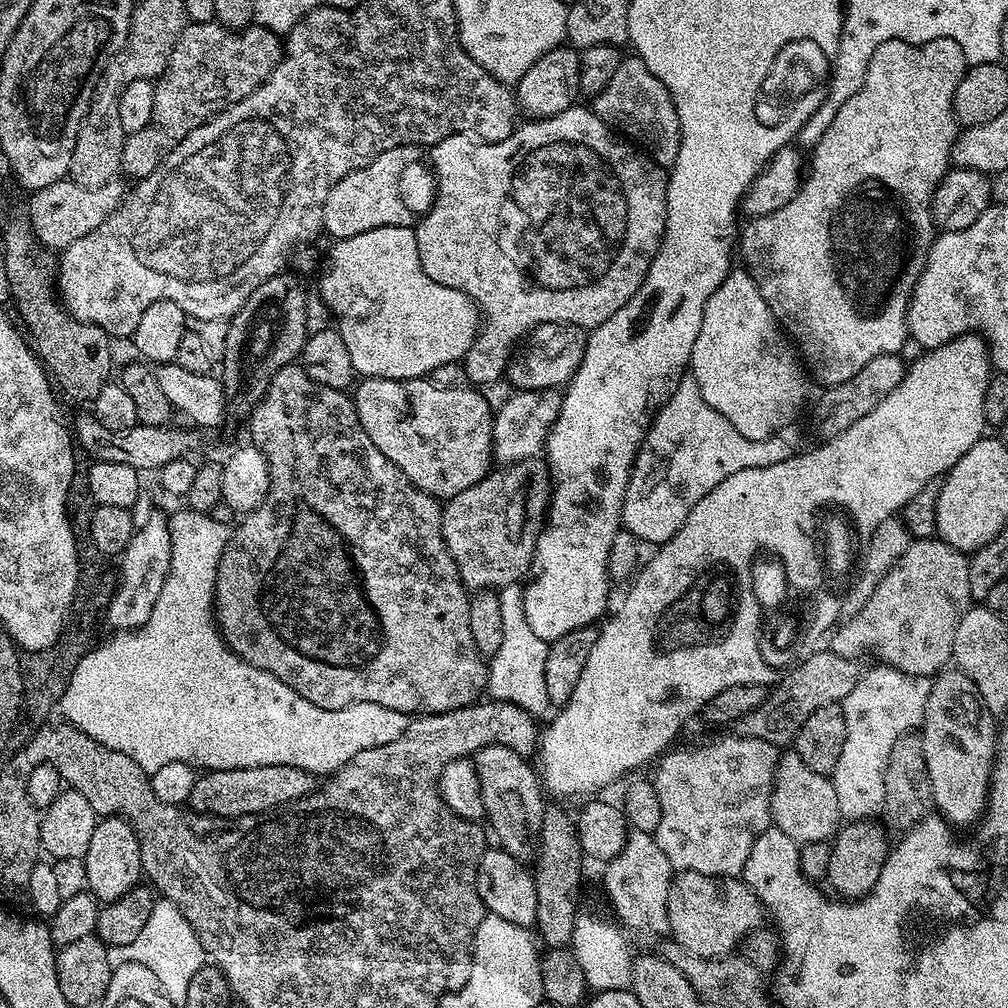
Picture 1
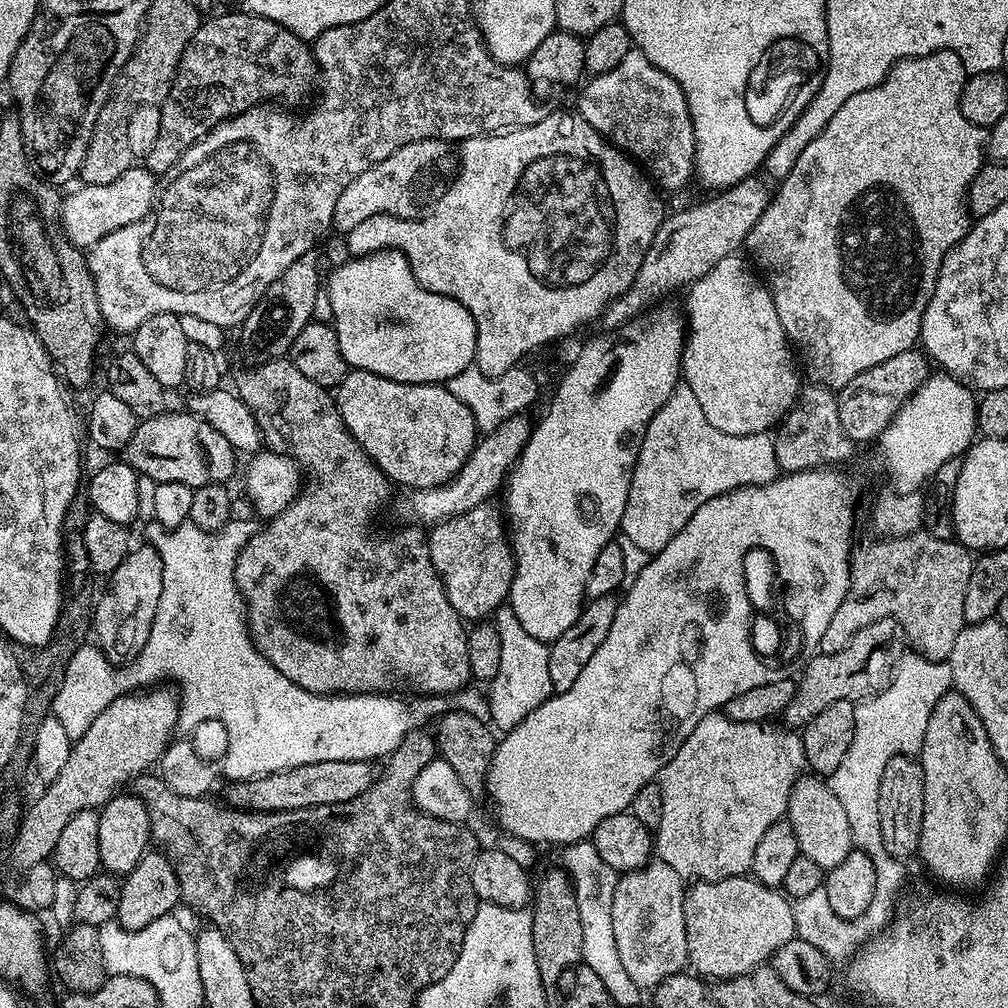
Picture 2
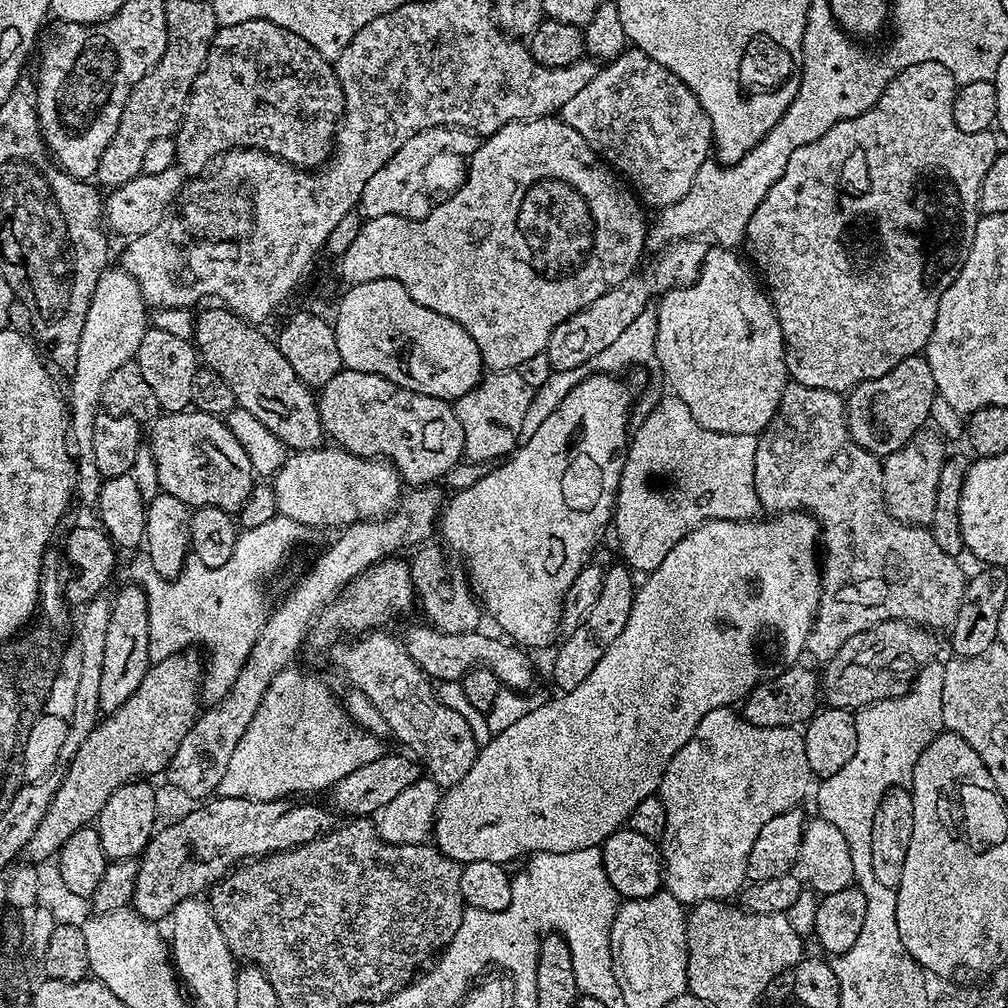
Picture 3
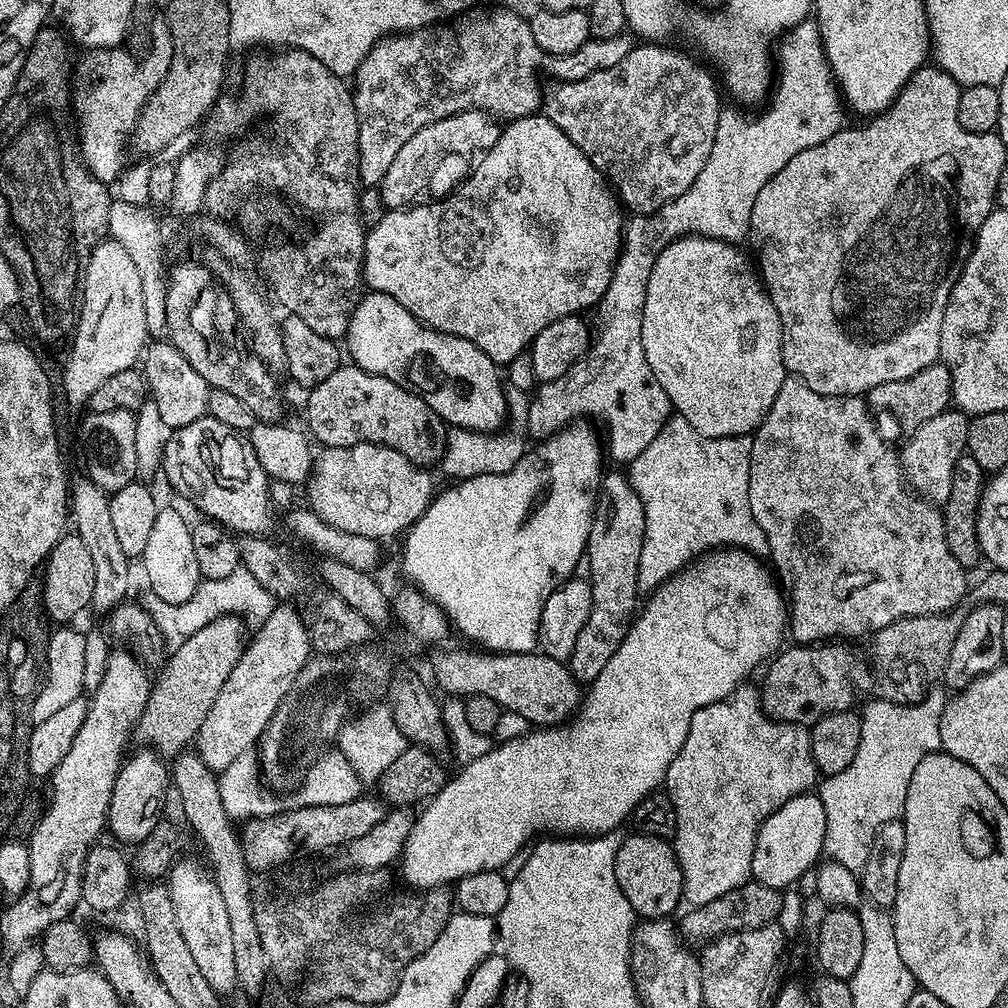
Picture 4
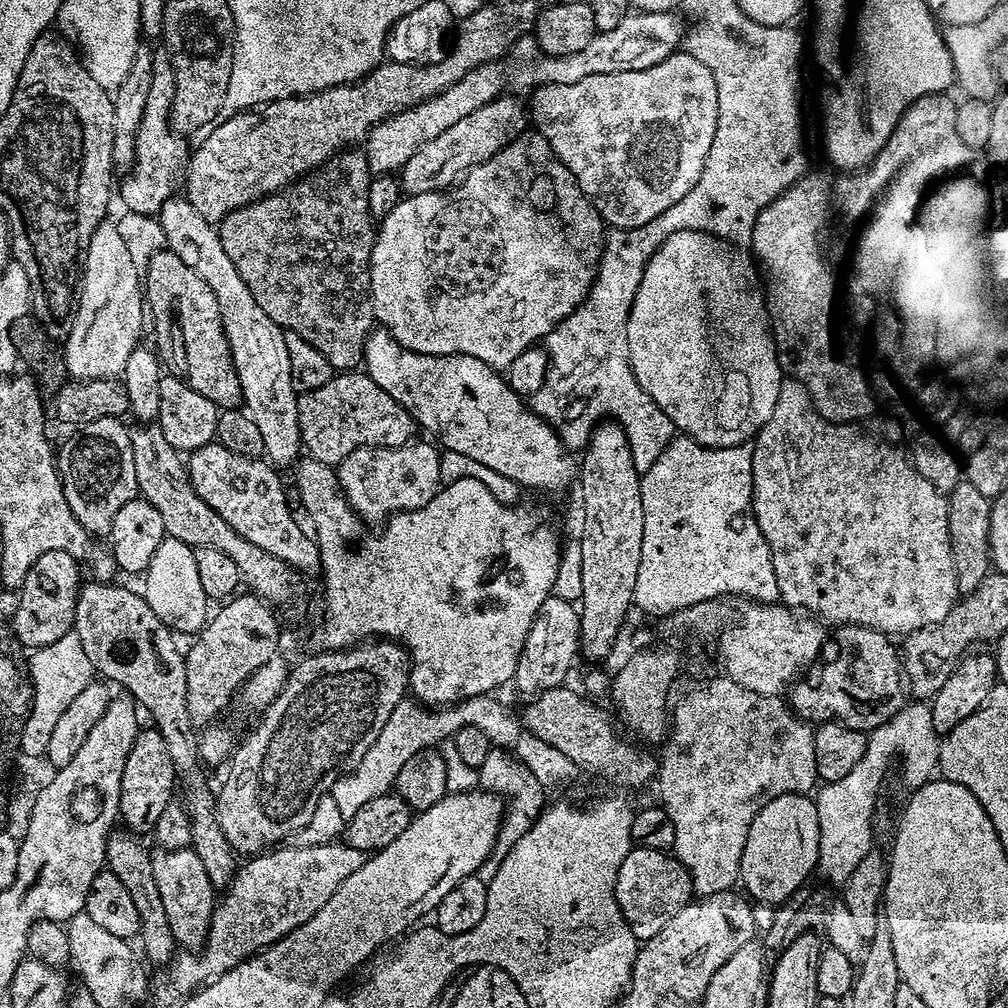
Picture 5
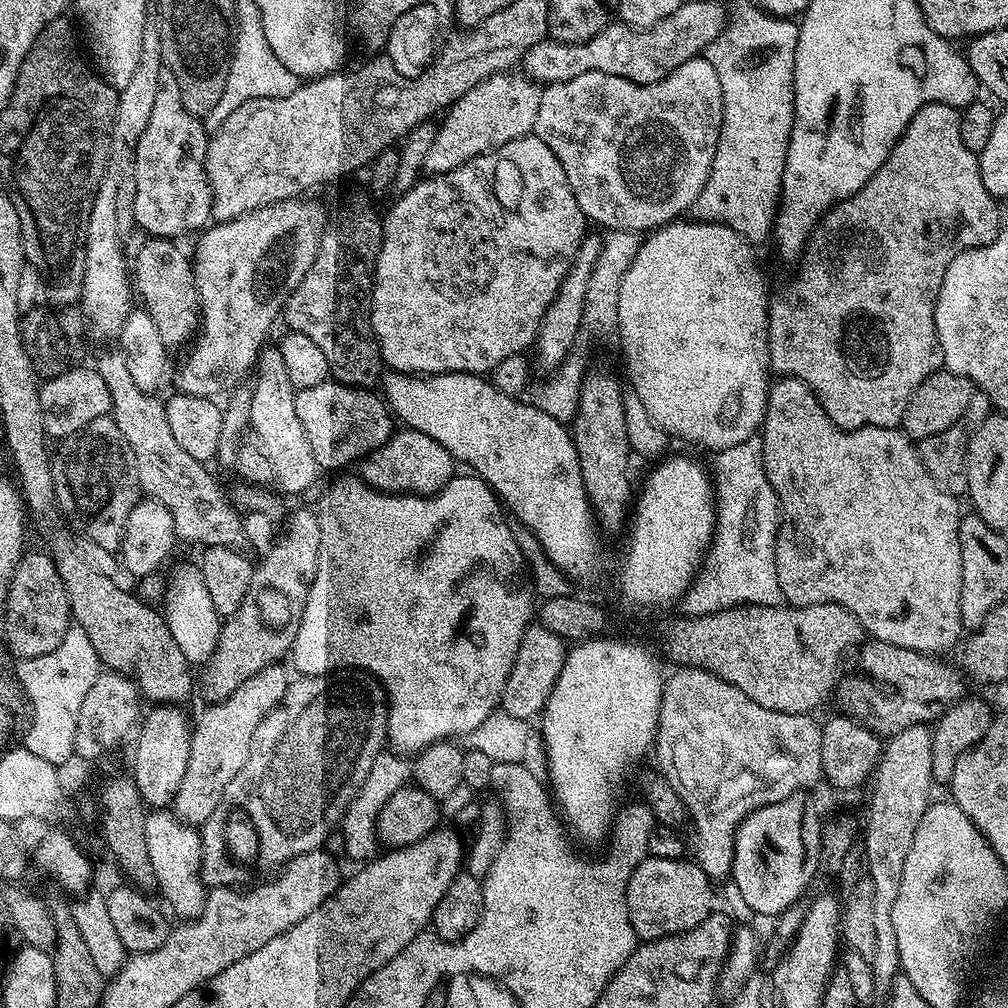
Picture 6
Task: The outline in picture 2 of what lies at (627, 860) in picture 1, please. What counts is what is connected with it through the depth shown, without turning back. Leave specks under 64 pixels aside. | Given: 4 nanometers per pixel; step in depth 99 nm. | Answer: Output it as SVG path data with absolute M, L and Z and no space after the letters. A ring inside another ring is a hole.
M659 858L649 860L643 868L623 873L616 881L613 906L610 907L613 919L612 933L614 933L620 963L628 974L629 980L640 990L655 989L666 978L683 971L687 967L686 924L682 914L685 891L686 888L680 875L674 870L670 870L670 866L663 864Z

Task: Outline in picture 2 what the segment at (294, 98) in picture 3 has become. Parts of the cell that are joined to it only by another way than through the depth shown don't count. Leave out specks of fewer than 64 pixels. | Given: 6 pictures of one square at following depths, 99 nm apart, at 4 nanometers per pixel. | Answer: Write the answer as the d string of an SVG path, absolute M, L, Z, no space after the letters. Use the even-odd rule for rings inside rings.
M247 10L228 12L225 16L209 15L200 25L200 29L190 38L186 50L180 59L176 77L168 96L159 105L160 129L154 150L143 157L143 167L153 174L169 172L178 158L194 142L198 142L210 129L217 128L231 116L242 114L265 102L276 102L281 96L284 100L302 100L311 97L318 80L318 69L313 49L299 36L295 36L286 26L270 18L254 16Z

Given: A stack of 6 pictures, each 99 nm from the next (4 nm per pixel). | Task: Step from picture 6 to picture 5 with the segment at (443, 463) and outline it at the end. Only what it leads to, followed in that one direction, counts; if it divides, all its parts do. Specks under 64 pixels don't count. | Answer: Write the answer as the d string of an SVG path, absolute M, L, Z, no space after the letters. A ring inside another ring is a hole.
M409 442L397 448L357 446L335 469L336 478L348 503L356 509L361 521L387 522L399 512L413 512L426 506L440 493L441 449L435 443Z

